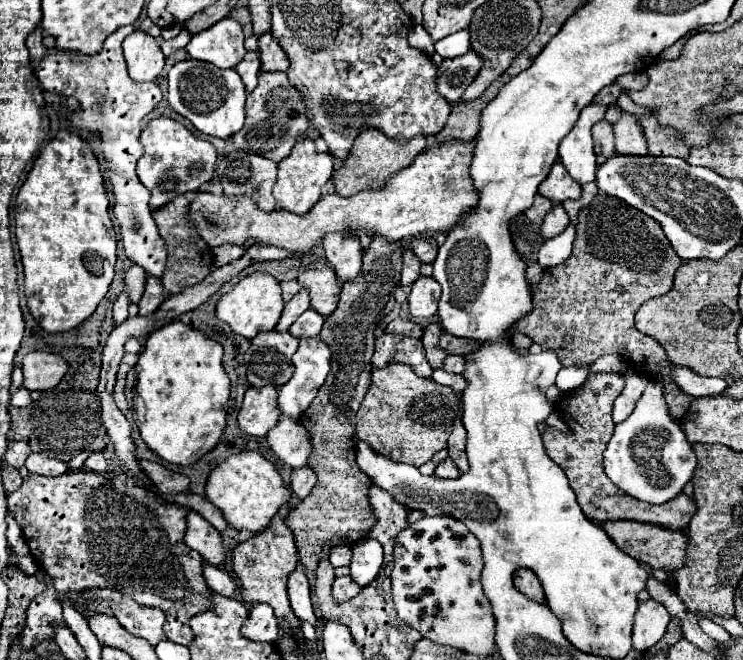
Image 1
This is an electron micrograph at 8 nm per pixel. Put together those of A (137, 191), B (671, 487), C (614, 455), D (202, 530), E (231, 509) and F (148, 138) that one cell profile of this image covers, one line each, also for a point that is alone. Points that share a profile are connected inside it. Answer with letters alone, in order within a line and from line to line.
A
B C
D
E
F

